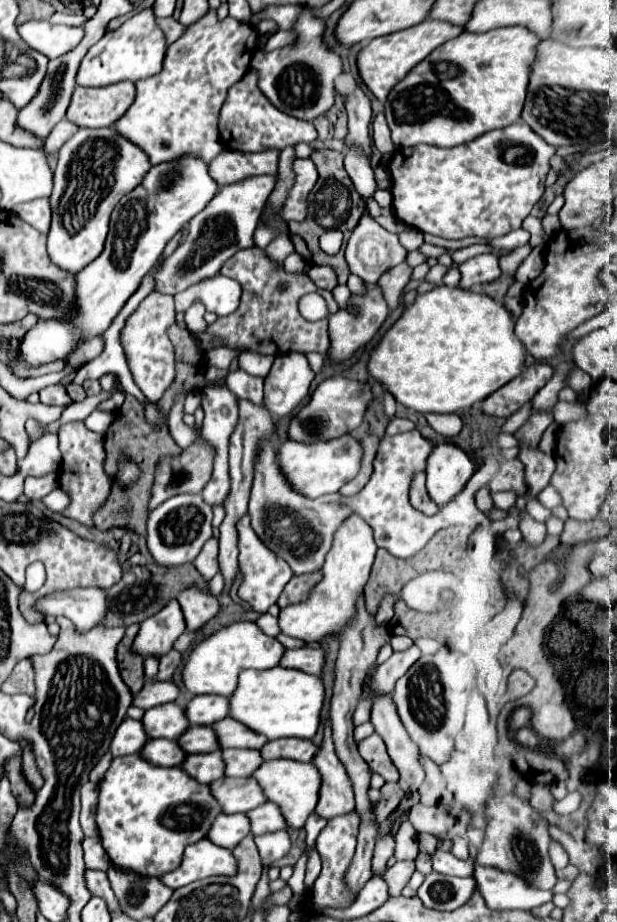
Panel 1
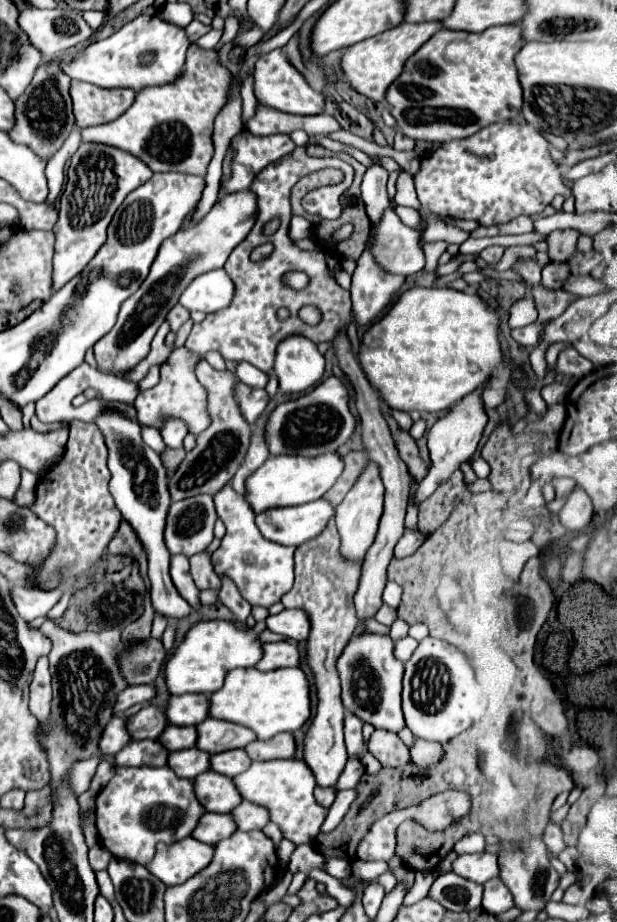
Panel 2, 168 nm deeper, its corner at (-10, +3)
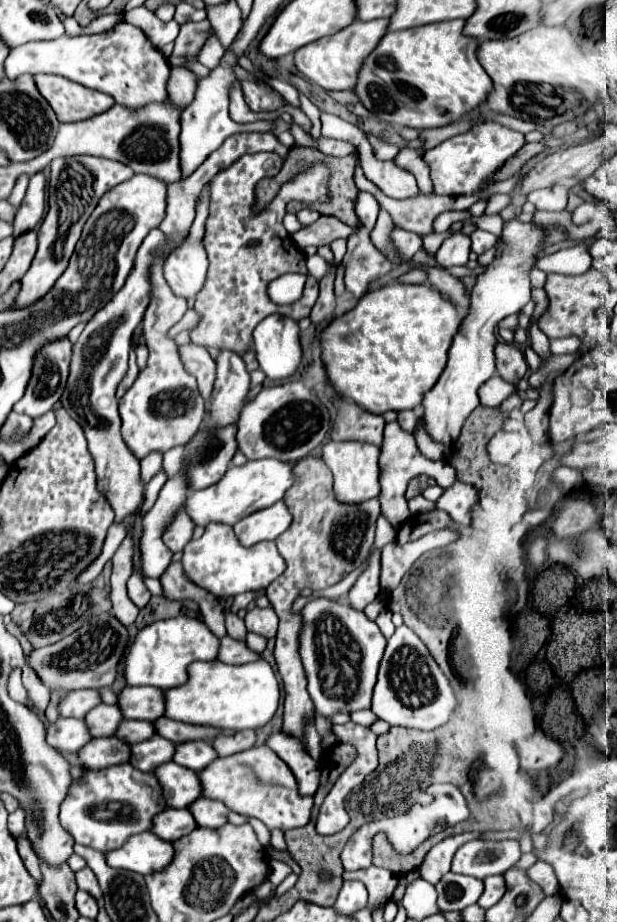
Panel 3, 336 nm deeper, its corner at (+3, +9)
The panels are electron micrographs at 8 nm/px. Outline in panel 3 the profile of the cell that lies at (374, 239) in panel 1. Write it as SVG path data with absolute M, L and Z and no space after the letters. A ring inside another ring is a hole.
M394 228L392 230L392 240L398 248L398 252L402 254L402 258L412 258L420 248L422 248L422 236L408 232L404 228Z

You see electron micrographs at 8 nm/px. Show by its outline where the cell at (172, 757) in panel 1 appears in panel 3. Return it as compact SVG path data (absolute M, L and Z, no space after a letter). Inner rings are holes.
M92 738L92 742L78 750L78 760L84 770L100 770L128 762L128 758L130 746L118 738Z

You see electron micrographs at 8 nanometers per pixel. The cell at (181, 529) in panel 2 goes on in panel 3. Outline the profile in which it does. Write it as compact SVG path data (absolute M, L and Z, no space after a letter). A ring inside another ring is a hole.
M184 510L178 512L178 516L170 522L170 526L164 532L164 542L172 552L180 552L192 538L194 522L188 518Z

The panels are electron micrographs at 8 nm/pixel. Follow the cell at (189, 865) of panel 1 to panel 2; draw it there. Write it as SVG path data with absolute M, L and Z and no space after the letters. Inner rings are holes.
M185 838L171 846L159 844L155 858L147 864L147 870L165 886L183 884L211 864L213 852L215 848L211 844L203 844L195 838Z

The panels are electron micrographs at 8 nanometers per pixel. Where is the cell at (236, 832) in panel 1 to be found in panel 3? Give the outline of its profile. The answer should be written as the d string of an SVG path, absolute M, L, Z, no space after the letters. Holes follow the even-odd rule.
M168 808L154 818L154 826L150 828L150 832L166 842L172 842L176 838L182 838L184 834L190 834L194 828L196 828L196 822L186 808L182 810Z

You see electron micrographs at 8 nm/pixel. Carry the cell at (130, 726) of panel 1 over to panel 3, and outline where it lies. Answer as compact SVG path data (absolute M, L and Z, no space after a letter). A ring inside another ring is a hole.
M58 718L58 722L46 726L46 744L62 754L76 752L90 740L86 724L78 718Z

